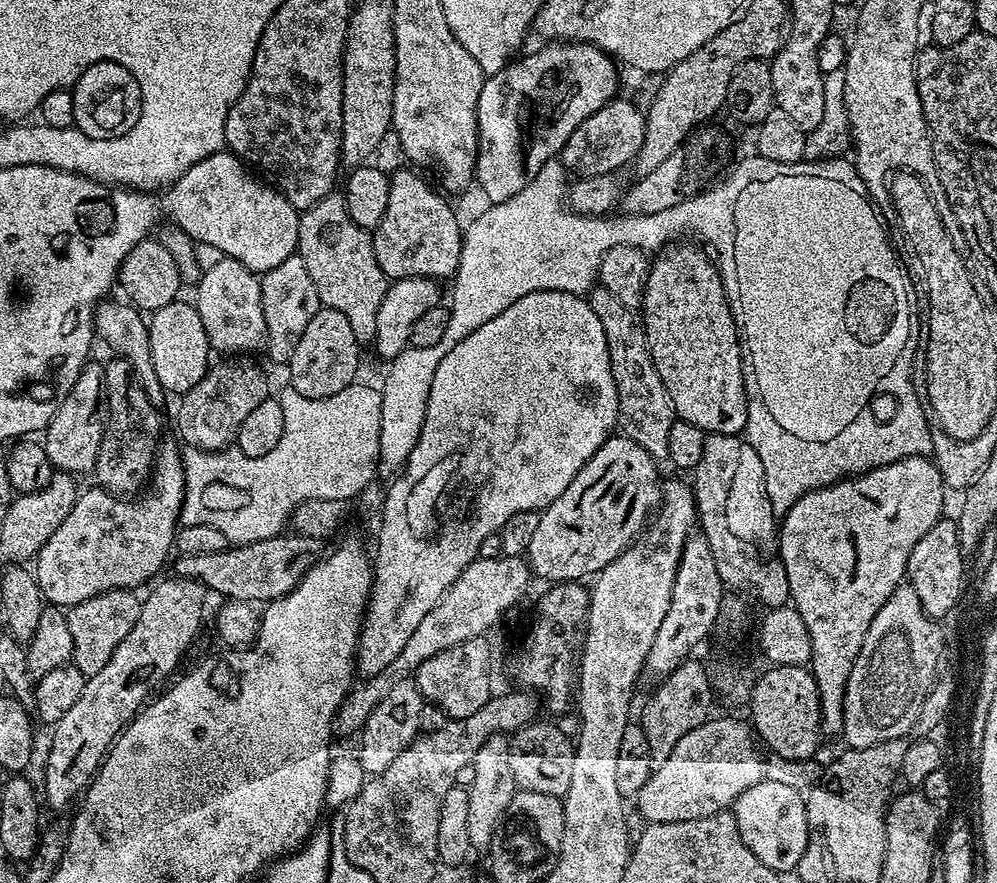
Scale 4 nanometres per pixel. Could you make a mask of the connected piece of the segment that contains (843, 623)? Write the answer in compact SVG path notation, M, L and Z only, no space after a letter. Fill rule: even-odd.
M907 456L898 462L890 462L881 468L874 467L869 472L864 472L860 476L851 478L841 478L835 484L828 484L825 488L816 488L808 492L794 506L790 506L788 511L783 513L782 519L778 524L778 535L780 538L780 561L784 563L786 578L788 579L788 595L790 597L791 607L795 608L797 614L802 618L802 622L808 631L808 643L810 645L810 671L820 695L820 727L825 733L836 732L843 733L844 730L844 691L846 682L850 678L850 670L858 658L858 650L862 650L862 638L866 638L866 630L870 630L870 622L878 610L882 610L882 602L894 594L894 590L901 587L908 571L910 562L910 550L918 546L918 538L930 530L942 518L940 512L944 508L944 492L946 485L944 479L940 477L940 469L927 456Z

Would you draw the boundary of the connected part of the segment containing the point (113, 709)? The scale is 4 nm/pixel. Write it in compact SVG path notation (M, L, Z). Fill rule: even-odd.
M171 579L151 585L152 593L143 597L134 630L130 630L130 634L126 634L118 644L110 662L98 674L85 679L82 698L78 698L78 703L69 710L66 718L55 725L42 796L56 812L70 807L72 799L76 795L77 799L92 783L120 733L153 699L154 693L165 687L164 679L179 666L184 651L195 642L200 632L206 597L204 585L196 580Z

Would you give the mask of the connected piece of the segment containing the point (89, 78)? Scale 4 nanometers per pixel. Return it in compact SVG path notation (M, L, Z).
M103 60L90 66L81 74L78 82L72 85L70 91L74 98L75 127L101 142L129 132L142 114L142 90L134 74L130 74L126 66L118 66L118 62Z

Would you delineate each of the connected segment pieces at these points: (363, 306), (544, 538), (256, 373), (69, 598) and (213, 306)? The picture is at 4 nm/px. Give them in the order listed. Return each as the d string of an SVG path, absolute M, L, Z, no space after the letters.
M334 190L329 196L322 198L322 202L300 212L296 252L302 258L310 278L314 278L314 286L318 290L321 305L338 310L338 314L344 315L350 322L350 330L354 330L354 338L361 346L371 345L378 330L378 306L382 306L382 298L386 298L390 281L385 276L382 266L378 266L369 229L360 228L358 222L350 218L350 210L346 210L343 191Z
M613 434L577 477L540 514L526 553L531 573L549 583L573 583L601 572L643 533L662 499L662 479L653 460L629 436Z
M234 358L211 365L198 385L183 395L176 414L176 426L185 447L201 452L223 451L231 447L247 415L269 397L268 382L254 364Z
M172 444L159 445L156 462L150 473L150 483L135 498L117 498L99 486L92 486L89 492L81 491L70 514L66 514L66 522L62 522L62 526L50 534L46 546L42 546L34 561L34 575L45 601L61 610L67 610L103 592L136 590L139 584L147 585L153 579L151 576L167 562L168 555L169 560L173 555L182 505L184 458L181 449L176 449Z
M220 258L217 264L203 269L199 280L195 281L196 297L194 303L206 326L209 349L216 352L246 354L265 347L264 315L262 314L262 290L260 276L251 272L242 262L231 258Z

